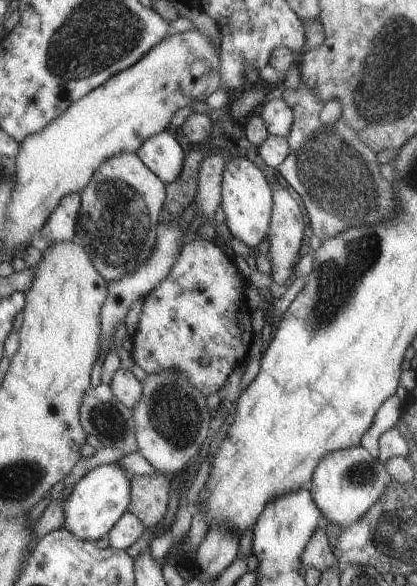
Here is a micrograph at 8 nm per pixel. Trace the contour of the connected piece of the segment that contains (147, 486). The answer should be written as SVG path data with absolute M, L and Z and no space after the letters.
M161 475L133 477L133 503L131 513L139 515L143 523L153 529L163 519L169 501L169 481Z

